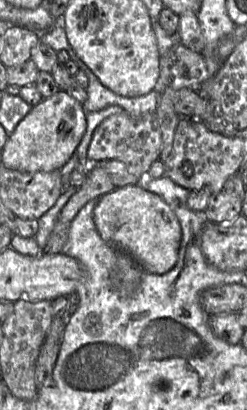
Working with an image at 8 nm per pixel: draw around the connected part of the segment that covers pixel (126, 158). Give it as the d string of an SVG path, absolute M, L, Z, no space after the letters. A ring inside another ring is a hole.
M125 110L103 120L95 129L87 149L92 162L116 159L124 162L135 175L146 174L152 163L159 159L162 146L161 133L154 114L132 117Z

